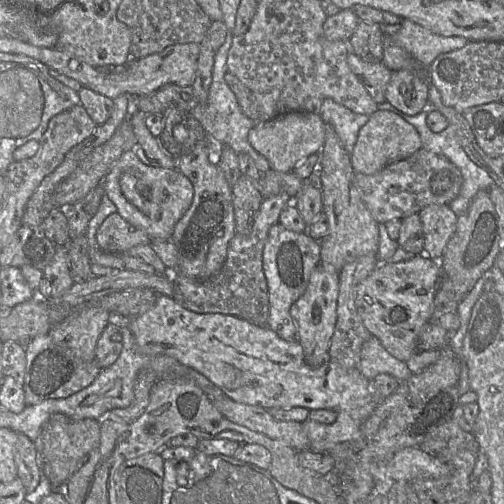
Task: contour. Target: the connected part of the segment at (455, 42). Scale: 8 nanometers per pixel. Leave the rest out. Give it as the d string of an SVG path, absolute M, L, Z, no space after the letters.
M403 19L400 24L398 32L387 38L427 67L438 55L462 48L469 41L463 36L435 34L409 19Z

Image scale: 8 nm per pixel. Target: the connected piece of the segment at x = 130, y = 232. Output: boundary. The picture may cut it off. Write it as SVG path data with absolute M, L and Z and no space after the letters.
M117 211L102 222L96 233L101 250L123 255L134 246L149 244L150 240L143 230L130 224Z

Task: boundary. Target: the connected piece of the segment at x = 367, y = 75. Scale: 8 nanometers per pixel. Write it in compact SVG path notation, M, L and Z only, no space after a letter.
M351 51L347 56L347 63L372 99L378 104L385 102L385 90L390 81L392 71L382 61L378 63L366 62Z

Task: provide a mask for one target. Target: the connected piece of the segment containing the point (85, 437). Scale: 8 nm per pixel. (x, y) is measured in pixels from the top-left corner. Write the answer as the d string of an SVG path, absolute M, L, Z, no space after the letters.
M61 413L53 414L45 424L44 428L42 429L42 478L47 479L54 490L63 489L68 479L80 468L80 466L84 463L90 452L96 449L99 446L99 444L100 444L100 424L97 419L86 418L76 420L69 418Z

